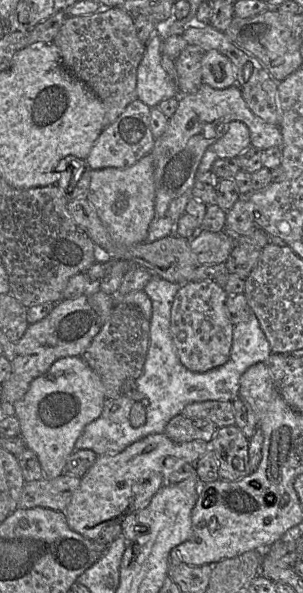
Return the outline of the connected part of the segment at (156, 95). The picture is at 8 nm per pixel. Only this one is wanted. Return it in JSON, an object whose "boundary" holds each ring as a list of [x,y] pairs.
{"boundary":[[[156,28],[144,45],[144,54],[137,67],[137,99],[150,108],[180,95],[175,81],[162,67],[162,43],[163,38]]]}

